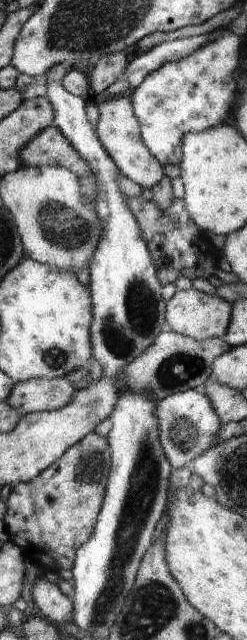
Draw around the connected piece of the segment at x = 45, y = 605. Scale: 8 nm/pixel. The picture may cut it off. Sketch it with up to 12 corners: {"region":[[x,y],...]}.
{"region":[[45,577],[35,580],[32,598],[50,623],[72,621],[72,598]]}

